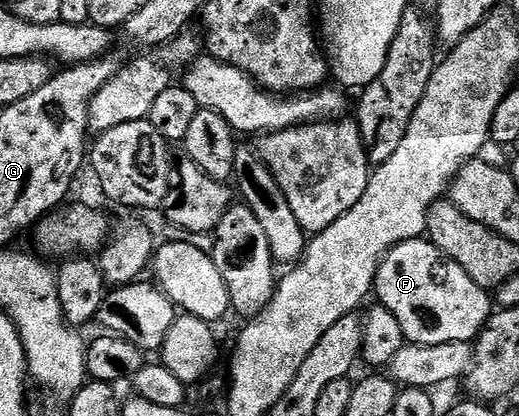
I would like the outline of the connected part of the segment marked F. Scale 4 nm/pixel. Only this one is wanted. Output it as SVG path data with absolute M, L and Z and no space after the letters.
M425 237L396 244L382 257L382 263L374 277L373 293L376 298L378 294L377 301L381 306L388 308L388 312L396 316L396 321L410 344L435 346L453 342L473 343L479 332L486 327L492 313L492 298L487 290L480 288L480 284L476 284L476 280L472 280L472 276L468 276L468 272L464 272L460 264L445 258Z

